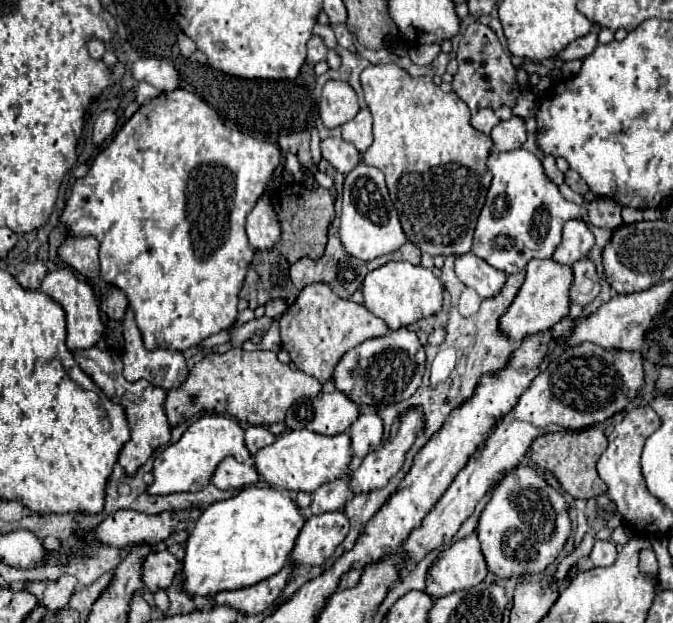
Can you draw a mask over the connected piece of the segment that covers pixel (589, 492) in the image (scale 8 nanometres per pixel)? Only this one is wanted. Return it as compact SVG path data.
M585 428L577 432L555 432L555 434L539 436L533 442L531 460L535 462L537 468L545 468L553 472L567 494L571 494L573 498L589 500L607 492L607 484L599 478L597 468L595 468L605 448L607 448L607 438L601 428Z

